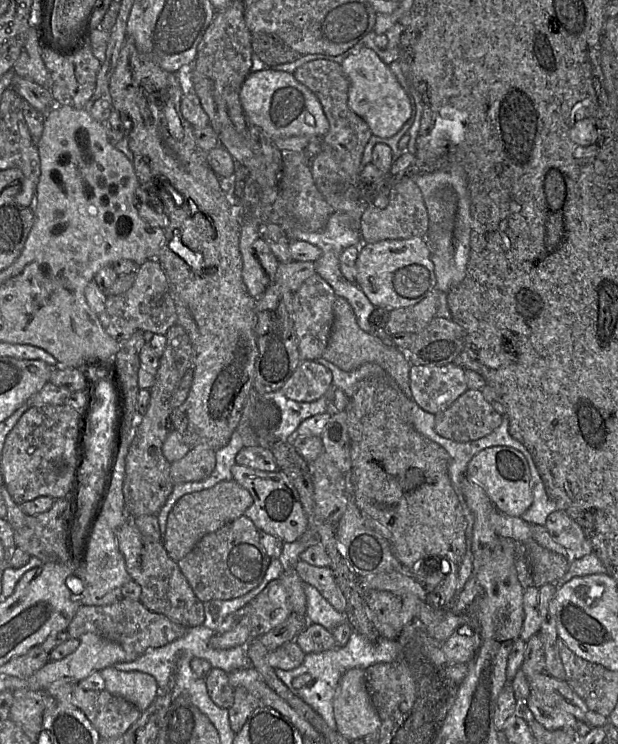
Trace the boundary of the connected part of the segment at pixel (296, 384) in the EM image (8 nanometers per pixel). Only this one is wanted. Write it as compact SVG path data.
M315 360L301 361L281 391L297 402L313 402L325 395L332 386L328 368Z

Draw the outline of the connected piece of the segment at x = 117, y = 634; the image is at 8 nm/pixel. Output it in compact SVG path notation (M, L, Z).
M121 598L105 606L80 606L66 631L68 638L80 639L85 633L94 633L118 643L127 653L126 662L132 662L147 649L164 646L182 637L188 628L162 614L148 610L140 601Z

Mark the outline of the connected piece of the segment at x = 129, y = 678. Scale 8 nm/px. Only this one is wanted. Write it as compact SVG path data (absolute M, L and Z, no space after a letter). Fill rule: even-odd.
M113 666L100 671L105 690L133 704L144 711L159 694L159 687L153 676L141 671L121 671Z

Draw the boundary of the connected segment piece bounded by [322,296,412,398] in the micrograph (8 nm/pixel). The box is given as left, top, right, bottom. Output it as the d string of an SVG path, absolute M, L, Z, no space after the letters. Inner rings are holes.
M336 297L333 310L334 321L329 341L322 357L343 371L353 371L363 364L375 363L395 381L405 396L411 398L409 386L411 364L406 352L399 350L394 345L385 345L378 336L363 331L357 324L351 305L344 298Z

